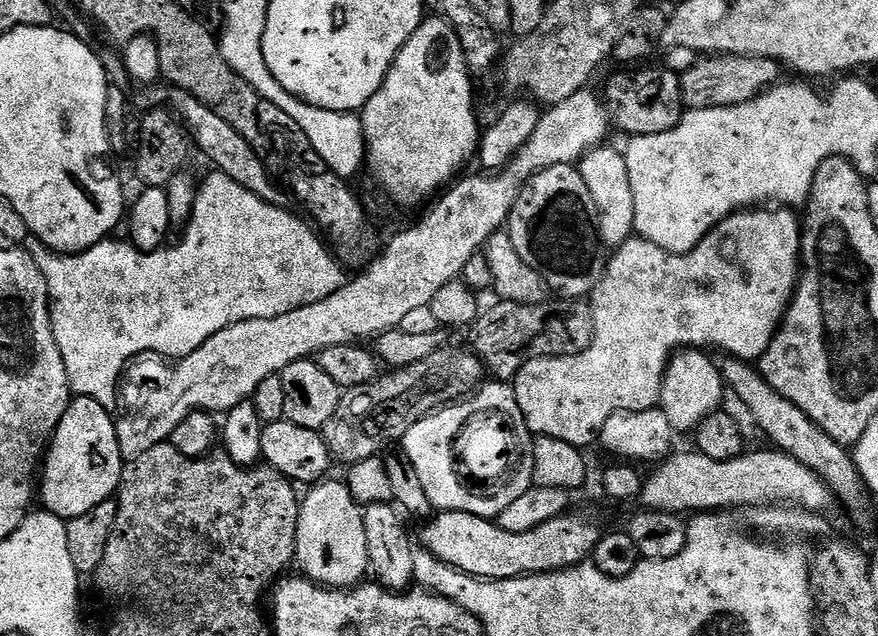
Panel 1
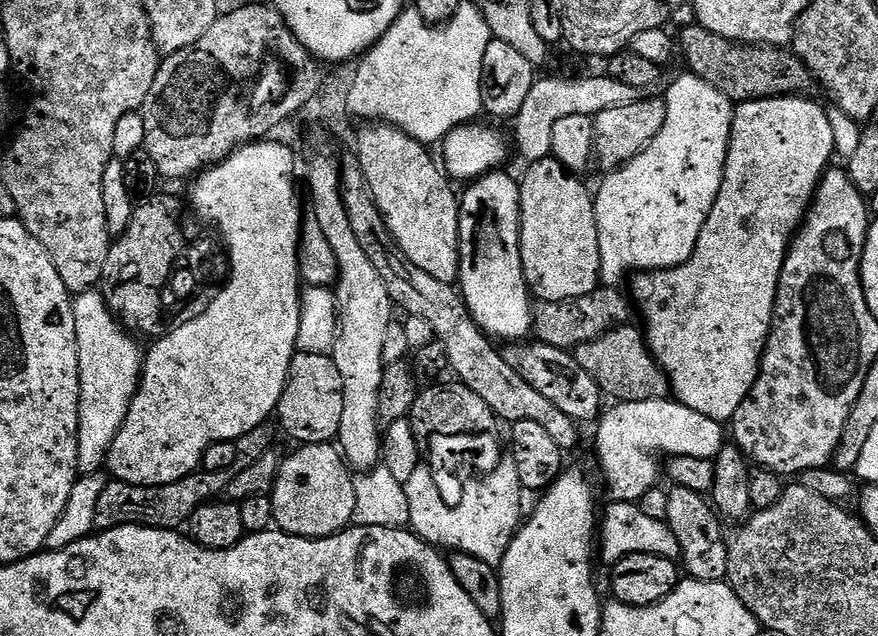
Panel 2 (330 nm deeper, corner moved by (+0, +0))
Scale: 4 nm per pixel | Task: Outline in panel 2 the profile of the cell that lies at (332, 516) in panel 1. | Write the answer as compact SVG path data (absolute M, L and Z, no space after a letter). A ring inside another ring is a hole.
M329 442L305 444L295 450L281 463L280 475L270 493L275 527L311 540L343 532L352 524L356 482L339 447Z

